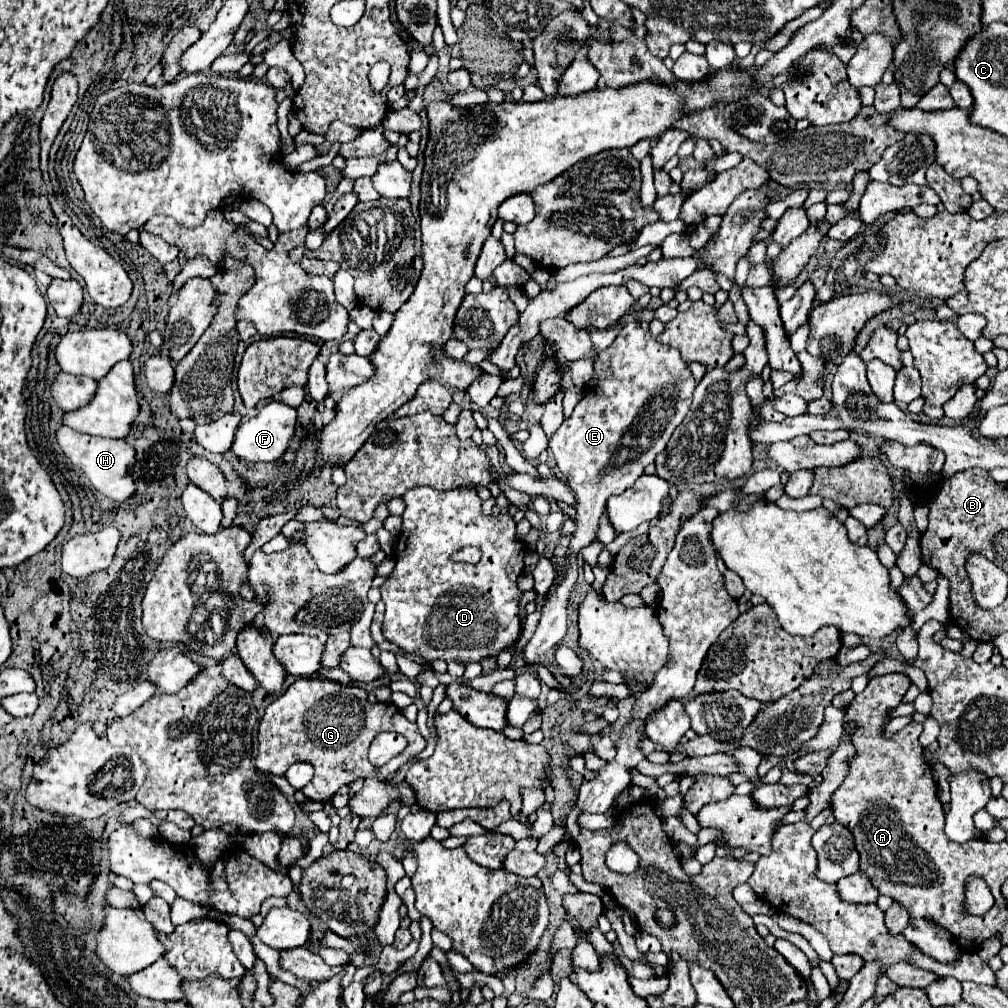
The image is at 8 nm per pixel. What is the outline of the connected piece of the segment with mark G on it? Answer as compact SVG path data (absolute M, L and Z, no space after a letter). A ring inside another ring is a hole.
M300 678L296 680L282 696L278 696L268 708L266 714L262 716L260 722L260 734L258 734L258 756L256 756L256 768L262 770L264 774L276 774L276 776L284 776L286 770L296 764L296 762L308 762L314 766L314 778L304 786L304 794L310 800L316 802L326 802L330 800L338 788L354 782L356 778L378 778L378 780L386 780L386 778L394 778L396 772L400 770L400 766L404 766L406 762L410 762L412 758L416 758L426 742L420 736L418 728L414 722L408 722L404 718L404 714L390 702L368 702L368 694L364 688L358 686L350 686L350 694L344 692L344 686L332 680L318 680L318 678ZM380 732L398 732L408 740L406 750L390 760L386 766L382 768L374 768L368 762L368 746L374 740L376 734Z

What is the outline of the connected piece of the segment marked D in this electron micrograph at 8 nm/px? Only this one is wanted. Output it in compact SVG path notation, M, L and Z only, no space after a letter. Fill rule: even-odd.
M428 486L422 488L412 488L404 494L404 500L406 500L406 510L402 514L402 532L396 540L396 568L394 572L390 574L388 582L380 588L382 592L382 602L386 604L386 614L384 614L384 624L382 624L382 634L386 636L386 640L398 644L404 652L408 654L420 654L422 658L426 658L428 662L434 662L436 658L444 658L446 662L462 662L462 664L468 664L468 662L480 662L484 660L486 656L496 656L500 654L502 648L510 646L516 642L518 634L520 634L520 612L518 612L518 602L520 602L520 596L522 592L518 590L516 586L516 580L518 576L522 574L524 570L524 556L528 552L528 548L518 542L514 538L514 532L516 532L516 524L512 520L510 514L506 512L500 512L496 516L484 516L482 510L480 510L480 504L482 500L478 498L476 490L468 490L468 488L454 488L454 490L448 490L448 492L438 492L438 490L430 490ZM460 546L478 546L482 550L482 560L478 564L462 564L462 562L452 562L452 554L460 550Z

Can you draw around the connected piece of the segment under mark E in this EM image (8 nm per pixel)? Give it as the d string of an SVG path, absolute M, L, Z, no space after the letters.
M638 322L626 324L616 340L594 360L594 376L584 386L584 398L550 438L550 450L556 464L566 476L566 484L576 492L574 510L578 512L578 520L568 548L570 568L542 608L538 628L524 648L524 660L538 662L546 650L554 648L564 638L568 624L568 596L578 576L578 552L596 540L598 520L606 512L606 500L612 494L622 494L630 488L636 478L644 474L644 468L666 448L672 432L688 414L694 388L696 380L688 364L682 362L678 350L656 342L656 338L650 332L644 332Z

